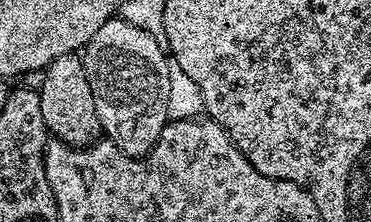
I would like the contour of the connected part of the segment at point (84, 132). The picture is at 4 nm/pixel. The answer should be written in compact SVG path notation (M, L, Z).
M78 53L60 55L46 66L41 74L40 111L44 115L46 132L63 145L85 147L94 144L103 136L100 115L96 115L96 99L92 99L92 87L88 83L86 68Z

